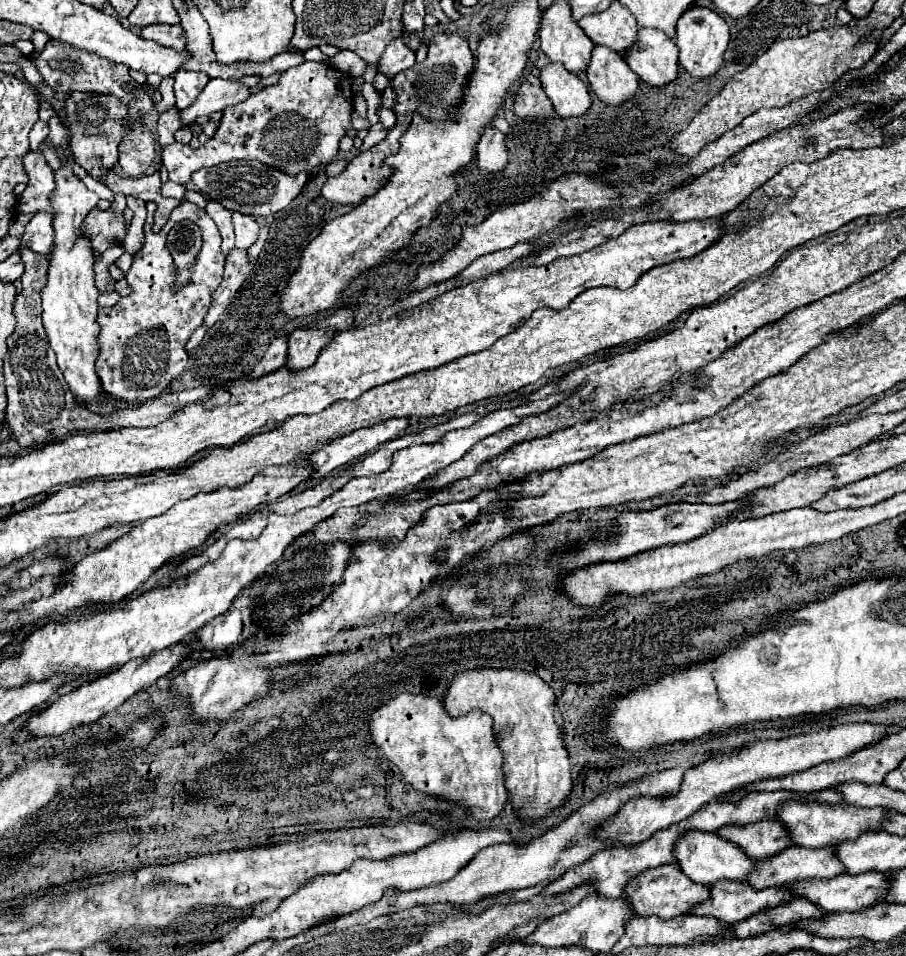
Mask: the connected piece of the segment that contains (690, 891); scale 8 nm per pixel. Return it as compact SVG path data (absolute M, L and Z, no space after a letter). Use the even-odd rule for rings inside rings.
M663 864L657 868L643 870L635 878L631 878L631 882L627 882L627 886L625 886L623 898L627 898L627 904L635 914L641 914L641 916L655 914L661 918L675 918L675 916L681 916L683 912L687 912L691 906L703 902L707 898L707 894L709 894L707 886L691 882L677 864Z

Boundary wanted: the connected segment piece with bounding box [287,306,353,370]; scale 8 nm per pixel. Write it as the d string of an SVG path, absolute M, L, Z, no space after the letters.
M343 306L337 308L333 316L325 322L315 322L311 326L303 326L291 332L289 336L289 356L287 366L291 370L301 370L315 364L321 350L329 344L329 340L343 330L353 328L353 310Z

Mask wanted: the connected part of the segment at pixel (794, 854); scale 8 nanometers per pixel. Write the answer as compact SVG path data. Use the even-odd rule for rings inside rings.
M789 846L787 850L767 858L759 860L759 870L747 878L747 884L753 886L755 890L765 890L771 886L783 886L799 880L809 880L809 878L833 878L837 874L843 874L845 868L843 864L835 858L831 848L801 848L801 846Z

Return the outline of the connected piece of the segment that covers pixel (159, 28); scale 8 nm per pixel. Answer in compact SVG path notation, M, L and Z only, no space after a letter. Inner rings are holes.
M151 24L147 28L141 28L141 36L145 40L153 40L161 46L169 46L169 48L175 48L175 50L185 48L185 30L179 24L175 24L175 26Z

